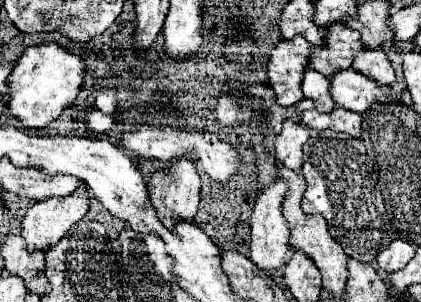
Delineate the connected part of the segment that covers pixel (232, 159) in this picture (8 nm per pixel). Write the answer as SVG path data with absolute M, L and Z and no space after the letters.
M140 127L138 131L130 131L130 133L122 135L122 147L144 159L158 159L164 165L172 163L180 155L190 155L190 159L194 159L194 161L198 157L198 165L214 181L226 181L240 167L238 153L230 145L218 141L218 137L214 133L182 131L176 127Z

